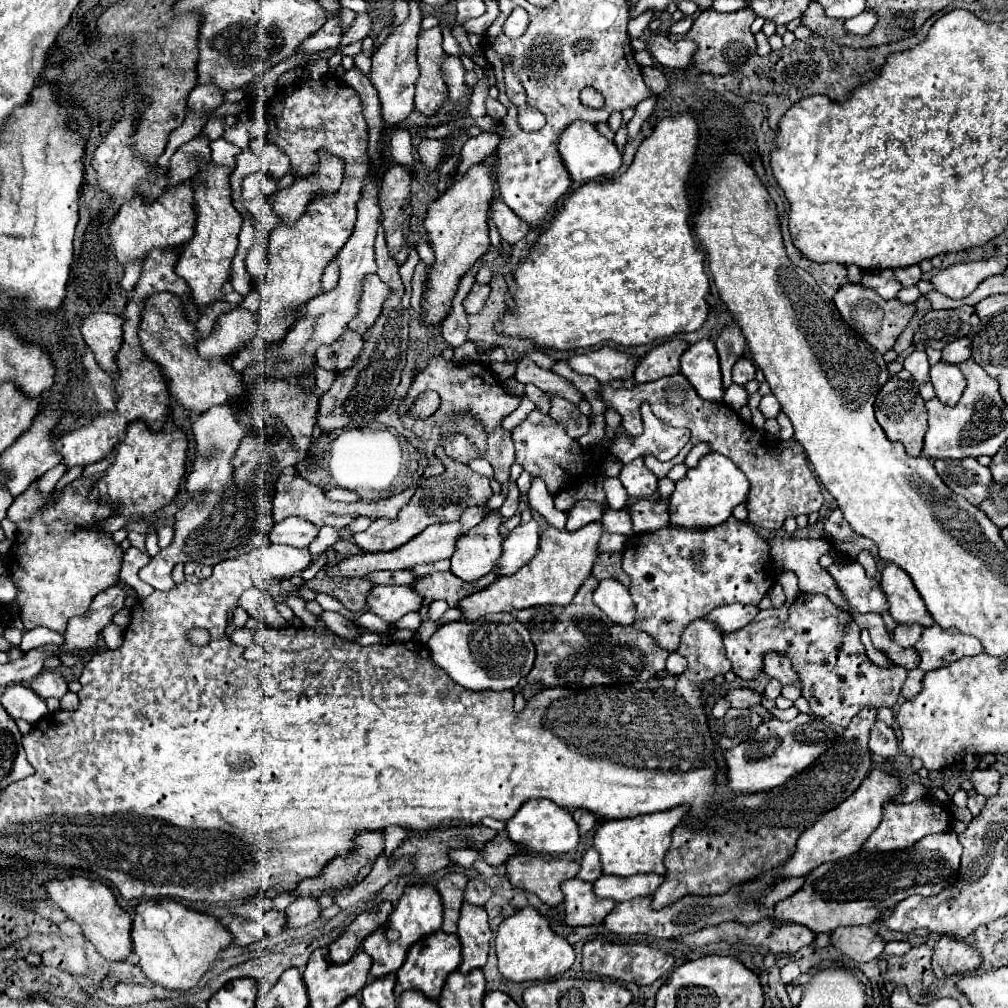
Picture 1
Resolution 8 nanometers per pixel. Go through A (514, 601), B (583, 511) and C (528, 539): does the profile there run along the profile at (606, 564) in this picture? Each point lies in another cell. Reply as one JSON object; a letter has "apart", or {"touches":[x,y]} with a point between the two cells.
{"A":{"touches":[593,565]},"B":"apart","C":"apart"}

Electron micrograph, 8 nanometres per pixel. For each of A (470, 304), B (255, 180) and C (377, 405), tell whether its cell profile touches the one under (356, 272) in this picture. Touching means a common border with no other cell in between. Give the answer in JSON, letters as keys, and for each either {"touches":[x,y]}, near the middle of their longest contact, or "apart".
{"A":"apart","B":"apart","C":{"touches":[374,249]}}

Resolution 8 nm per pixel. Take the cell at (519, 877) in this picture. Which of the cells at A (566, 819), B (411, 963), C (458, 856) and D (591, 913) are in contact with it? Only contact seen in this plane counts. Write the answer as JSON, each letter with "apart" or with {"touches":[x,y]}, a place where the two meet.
{"A":{"touches":[543,854]},"B":"apart","C":"apart","D":{"touches":[562,890]}}

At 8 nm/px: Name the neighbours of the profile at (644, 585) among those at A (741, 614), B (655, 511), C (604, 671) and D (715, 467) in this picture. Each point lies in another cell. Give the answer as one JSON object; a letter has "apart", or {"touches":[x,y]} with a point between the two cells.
{"A":{"touches":[730,603]},"B":{"touches":[651,531]},"C":{"touches":[652,638]},"D":{"touches":[700,530]}}

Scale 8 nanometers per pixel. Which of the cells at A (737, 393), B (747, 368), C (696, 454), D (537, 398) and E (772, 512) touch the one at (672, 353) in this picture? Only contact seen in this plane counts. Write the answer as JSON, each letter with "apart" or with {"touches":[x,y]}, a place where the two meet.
{"A":"apart","B":"apart","C":"apart","D":"apart","E":{"touches":[658,379]}}

